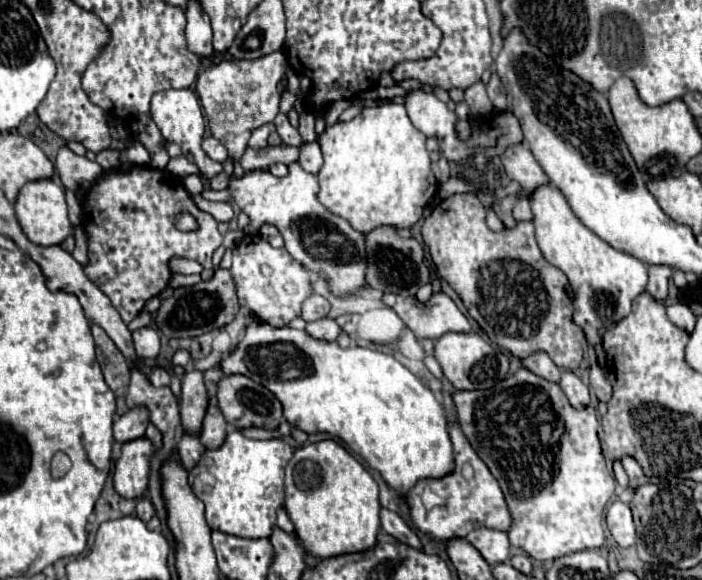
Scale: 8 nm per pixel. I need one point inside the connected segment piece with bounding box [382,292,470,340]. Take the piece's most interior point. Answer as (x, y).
(439, 315)

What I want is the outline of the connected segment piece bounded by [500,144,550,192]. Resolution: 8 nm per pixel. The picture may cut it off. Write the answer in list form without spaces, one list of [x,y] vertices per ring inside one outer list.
[[[514,144],[502,154],[502,164],[510,180],[516,180],[524,190],[534,192],[536,188],[550,184],[548,176],[544,174],[542,166],[532,156],[526,144]]]

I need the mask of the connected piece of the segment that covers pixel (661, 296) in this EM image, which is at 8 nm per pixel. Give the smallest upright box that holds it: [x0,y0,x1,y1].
[646,266,672,302]

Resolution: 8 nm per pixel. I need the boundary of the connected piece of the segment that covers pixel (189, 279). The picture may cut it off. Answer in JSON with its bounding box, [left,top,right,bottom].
[170,274,201,288]

